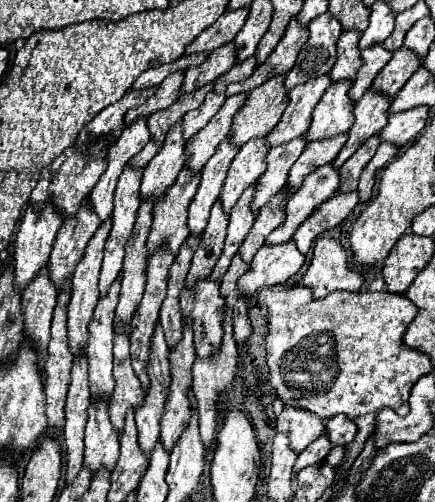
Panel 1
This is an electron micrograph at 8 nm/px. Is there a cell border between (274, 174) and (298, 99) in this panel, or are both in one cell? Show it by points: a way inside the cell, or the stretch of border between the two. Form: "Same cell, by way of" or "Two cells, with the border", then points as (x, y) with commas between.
Two cells, with the border (269, 148), (284, 145), (285, 143), (288, 143), (289, 141), (296, 139), (297, 137), (303, 136)

